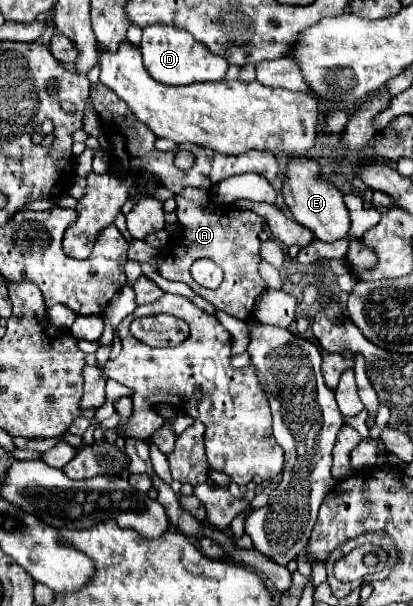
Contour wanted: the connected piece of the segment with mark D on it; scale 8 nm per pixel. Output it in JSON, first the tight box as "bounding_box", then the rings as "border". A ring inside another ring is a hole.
{"bounding_box":[139,26,229,86],"border":[[[147,26],[147,30],[143,30],[143,40],[139,48],[143,54],[145,70],[151,74],[151,78],[167,86],[217,82],[217,80],[223,80],[223,74],[227,72],[227,66],[229,66],[225,58],[215,58],[215,54],[211,54],[207,46],[203,46],[201,42],[195,42],[191,34],[175,26]]]}

